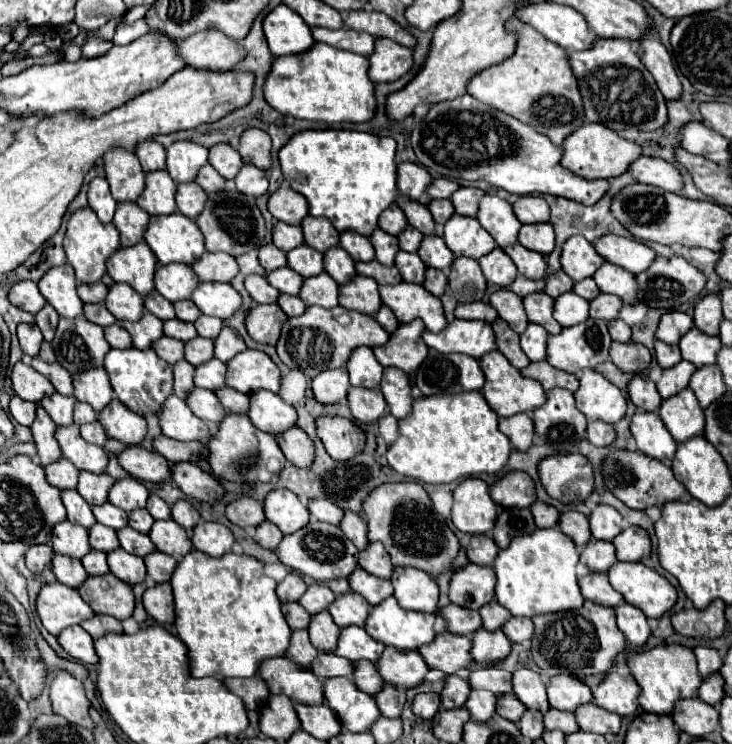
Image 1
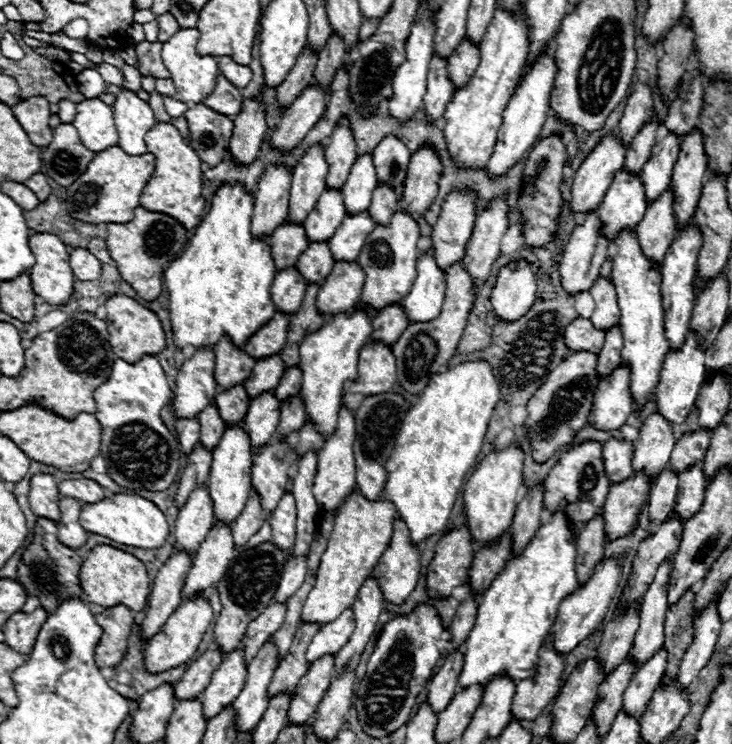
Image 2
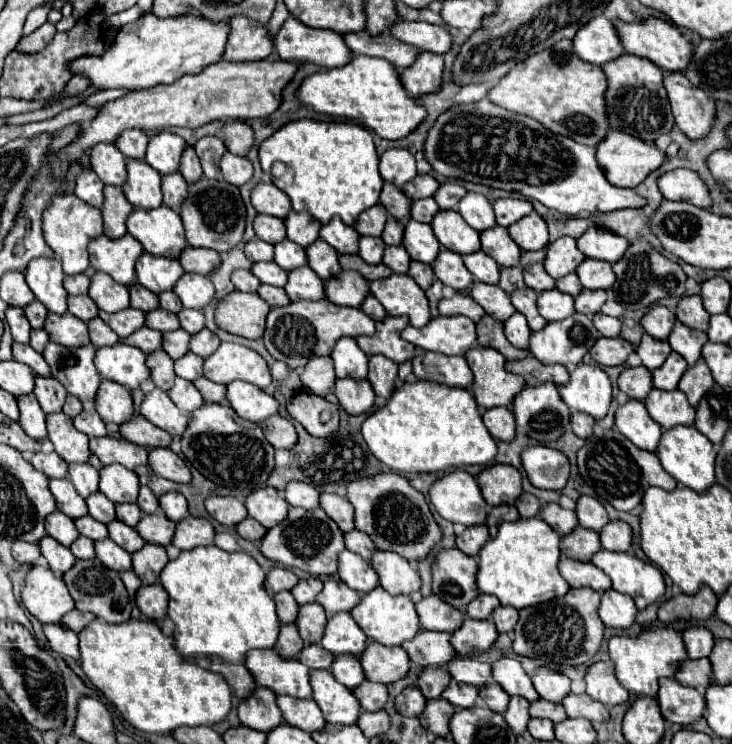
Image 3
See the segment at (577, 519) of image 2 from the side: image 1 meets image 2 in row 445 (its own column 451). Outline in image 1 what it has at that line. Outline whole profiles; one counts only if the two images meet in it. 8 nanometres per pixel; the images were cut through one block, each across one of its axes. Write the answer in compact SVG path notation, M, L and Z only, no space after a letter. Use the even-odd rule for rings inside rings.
M468 564L452 574L450 600L458 606L480 610L484 604L494 600L496 574L492 568Z

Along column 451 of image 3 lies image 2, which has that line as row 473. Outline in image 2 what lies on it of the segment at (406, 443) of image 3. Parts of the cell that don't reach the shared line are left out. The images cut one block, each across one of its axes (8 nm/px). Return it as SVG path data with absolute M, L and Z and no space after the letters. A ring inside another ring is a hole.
M464 362L432 376L426 390L418 396L418 402L408 410L404 424L398 432L394 450L386 462L388 480L382 494L388 502L396 506L398 516L406 522L414 546L446 528L456 496L464 486L466 474L472 472L474 462L482 452L486 428L498 400L500 400L500 388L492 374L492 368L486 362Z

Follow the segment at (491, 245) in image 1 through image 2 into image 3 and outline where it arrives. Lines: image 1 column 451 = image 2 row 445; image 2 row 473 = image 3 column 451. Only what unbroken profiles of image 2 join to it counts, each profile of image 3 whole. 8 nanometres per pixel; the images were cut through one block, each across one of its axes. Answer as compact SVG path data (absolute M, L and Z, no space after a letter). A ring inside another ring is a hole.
M440 210L434 216L432 230L438 242L456 254L470 254L480 250L478 232L472 226L468 226L456 210Z

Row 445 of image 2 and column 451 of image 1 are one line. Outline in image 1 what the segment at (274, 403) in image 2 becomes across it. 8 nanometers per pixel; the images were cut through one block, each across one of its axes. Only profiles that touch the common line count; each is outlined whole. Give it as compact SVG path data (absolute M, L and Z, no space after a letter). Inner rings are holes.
M424 236L418 256L428 268L436 268L436 270L446 270L454 262L452 250L446 246L444 238L440 236Z

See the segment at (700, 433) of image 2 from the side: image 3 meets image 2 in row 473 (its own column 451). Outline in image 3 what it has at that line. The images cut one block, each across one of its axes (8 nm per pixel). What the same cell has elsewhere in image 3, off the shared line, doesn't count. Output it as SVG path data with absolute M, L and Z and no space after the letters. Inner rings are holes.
M428 666L420 674L418 688L428 700L436 700L436 698L442 696L446 686L450 686L450 682L452 682L452 676L444 666L442 668L430 668Z

